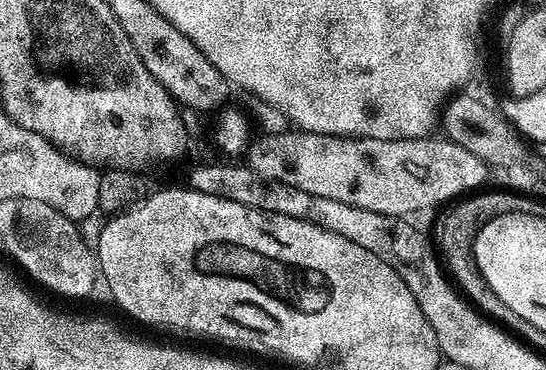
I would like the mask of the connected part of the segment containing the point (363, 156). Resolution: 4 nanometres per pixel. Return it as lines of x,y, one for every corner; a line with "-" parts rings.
287,129
283,133
267,135
248,146
248,166
263,177
296,186
317,197
332,198
355,208
370,212
385,213
386,216
409,217
411,213
425,211
439,203
446,204
463,194
478,190
486,183
488,164
473,153
448,139
433,141
421,139
396,140
389,137
367,136
353,139
338,135
315,134
312,131

